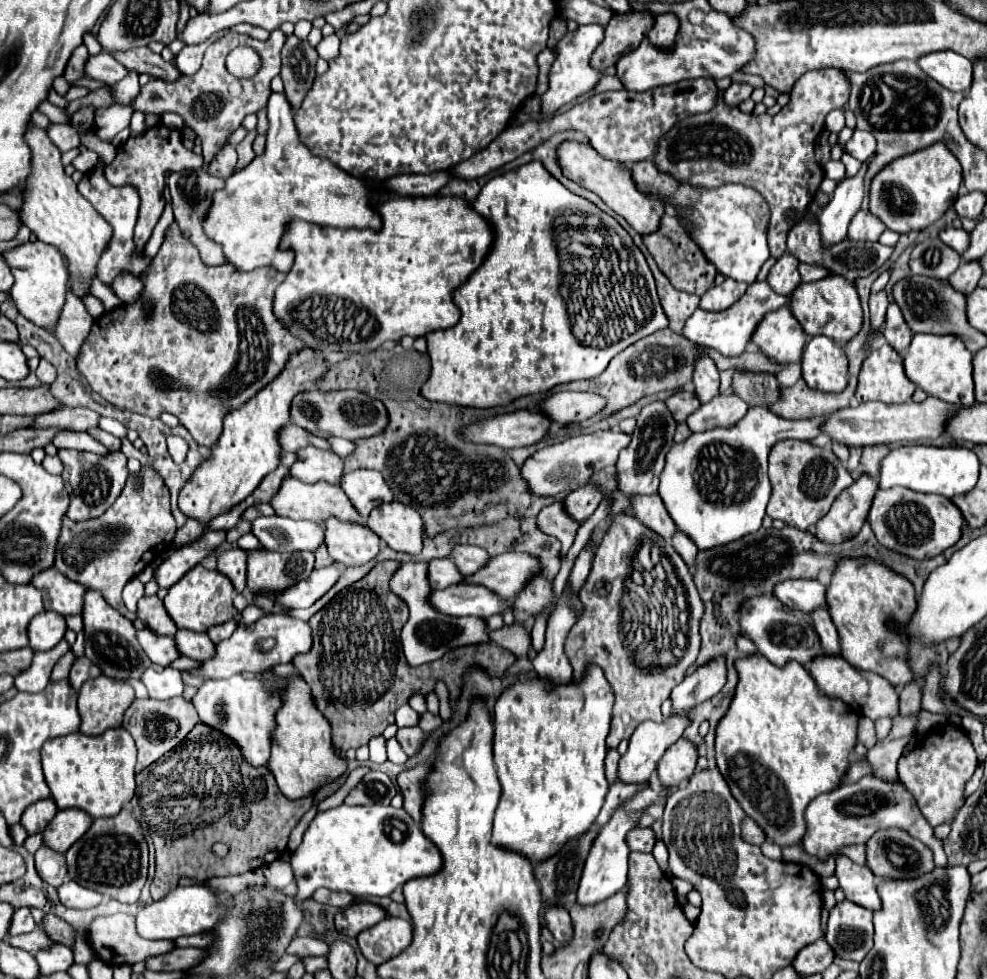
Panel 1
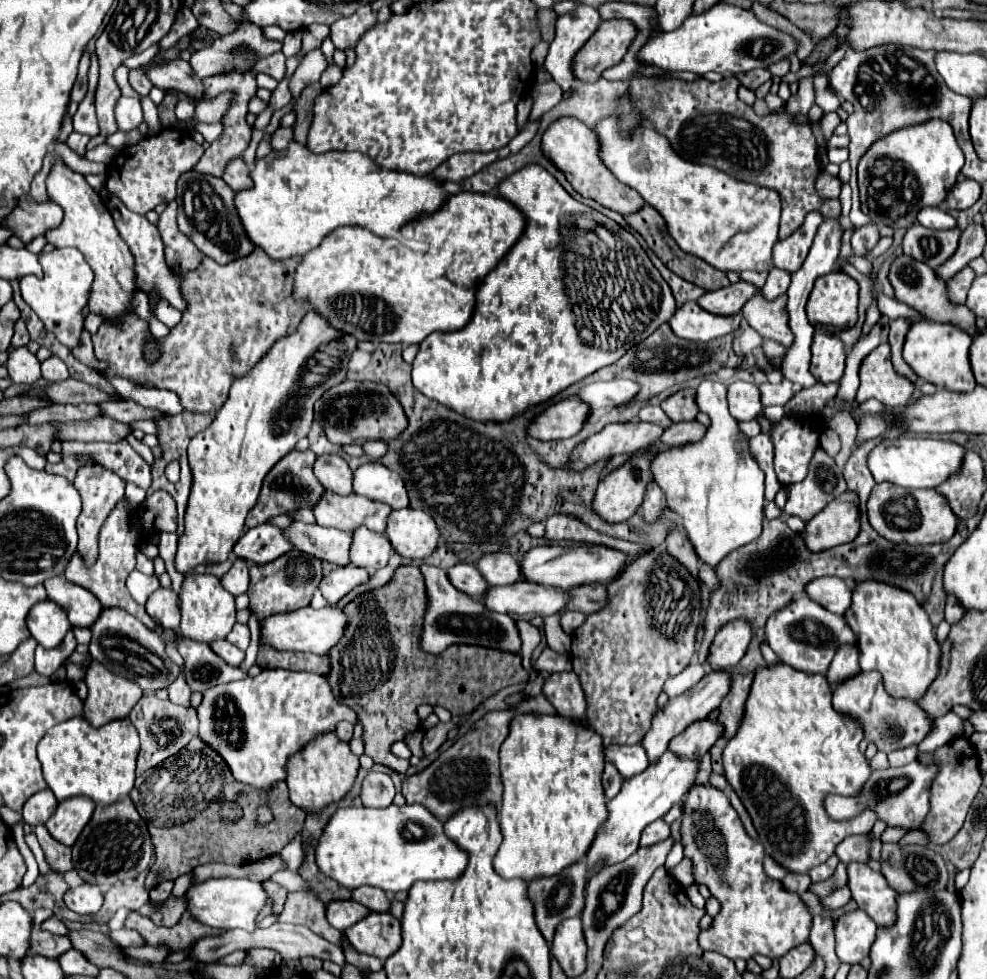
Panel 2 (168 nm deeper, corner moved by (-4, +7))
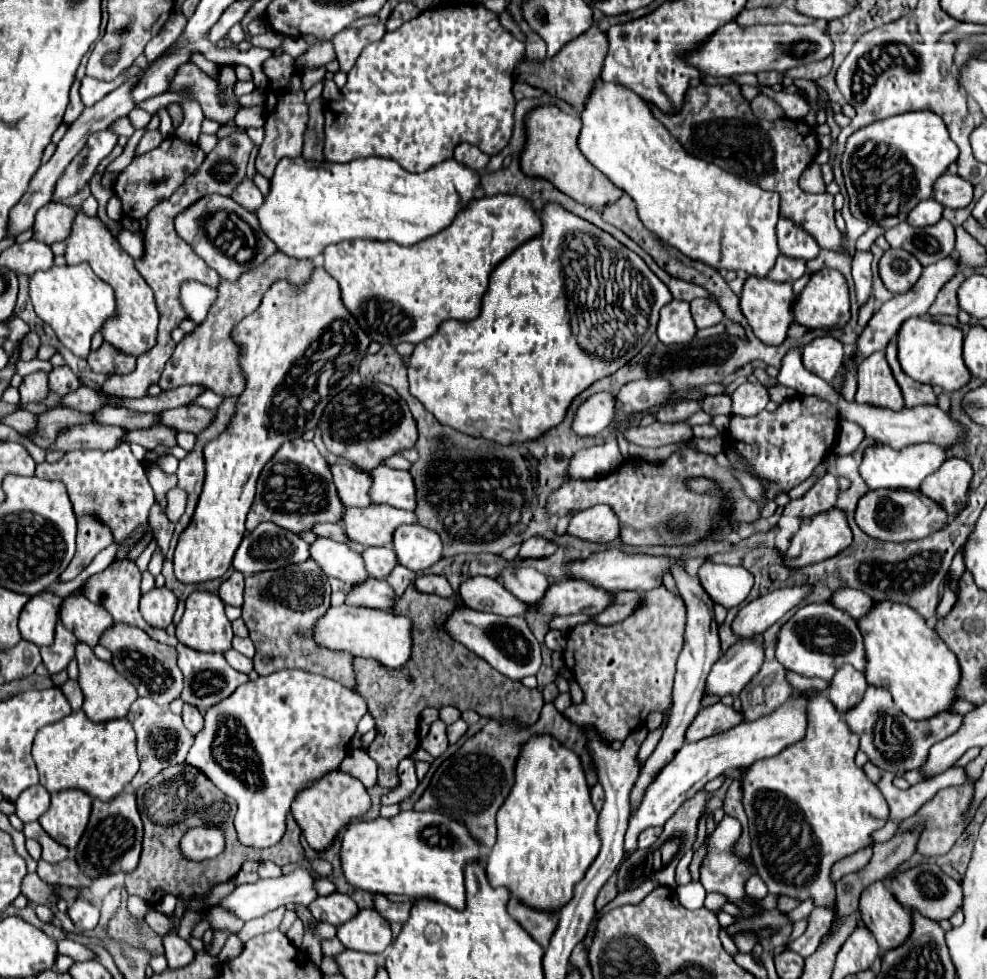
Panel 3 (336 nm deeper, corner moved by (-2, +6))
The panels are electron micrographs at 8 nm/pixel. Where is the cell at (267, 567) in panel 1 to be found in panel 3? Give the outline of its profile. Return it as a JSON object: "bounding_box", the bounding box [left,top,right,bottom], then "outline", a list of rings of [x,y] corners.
{"bounding_box":[243,558,355,688],"outline":[[[311,558],[299,564],[289,564],[281,570],[245,576],[243,620],[257,650],[253,658],[257,674],[265,676],[277,670],[297,668],[333,678],[347,688],[355,688],[355,676],[351,668],[353,656],[349,652],[329,652],[311,640],[311,626],[329,608],[329,596],[331,588],[327,574]]]}

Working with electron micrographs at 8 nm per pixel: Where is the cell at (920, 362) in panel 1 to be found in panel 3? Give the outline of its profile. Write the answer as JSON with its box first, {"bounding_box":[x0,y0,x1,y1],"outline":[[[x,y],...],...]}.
{"bounding_box":[897,318,971,392],"outline":[[[909,318],[897,334],[899,362],[907,376],[913,380],[941,386],[945,392],[961,390],[969,384],[971,374],[963,364],[963,330],[947,324],[931,322],[929,318]]]}

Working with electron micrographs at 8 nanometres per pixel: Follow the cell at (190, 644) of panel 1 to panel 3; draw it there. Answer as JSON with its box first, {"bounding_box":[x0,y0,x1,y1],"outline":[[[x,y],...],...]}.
{"bounding_box":[225,650,253,674],"outline":[[[227,650],[227,652],[225,652],[225,658],[227,658],[227,662],[229,662],[235,670],[239,670],[239,672],[243,672],[243,674],[249,674],[249,672],[253,670],[253,660],[247,658],[247,656],[243,656],[243,654],[239,654],[237,650]]]}

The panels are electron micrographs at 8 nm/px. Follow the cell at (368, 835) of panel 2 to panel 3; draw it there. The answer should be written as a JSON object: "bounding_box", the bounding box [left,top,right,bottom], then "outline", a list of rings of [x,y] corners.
{"bounding_box":[341,810,481,910],"outline":[[[407,810],[399,812],[393,818],[377,816],[375,820],[357,820],[345,828],[345,836],[341,836],[341,870],[345,880],[353,888],[361,888],[367,892],[381,892],[381,894],[403,894],[409,898],[429,896],[439,900],[455,910],[465,908],[465,886],[463,886],[463,864],[469,860],[481,858],[479,844],[469,836],[467,828],[439,812],[417,812]]]}

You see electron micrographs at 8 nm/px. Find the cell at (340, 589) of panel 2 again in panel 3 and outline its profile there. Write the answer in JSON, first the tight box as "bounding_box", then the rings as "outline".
{"bounding_box":[347,578,395,610],"outline":[[[367,578],[361,584],[355,584],[347,596],[347,606],[365,606],[365,608],[377,608],[377,610],[391,610],[395,602],[395,592],[385,580]]]}

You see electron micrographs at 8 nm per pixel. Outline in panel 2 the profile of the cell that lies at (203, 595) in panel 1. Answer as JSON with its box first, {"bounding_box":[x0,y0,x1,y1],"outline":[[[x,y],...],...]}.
{"bounding_box":[181,575,235,643],"outline":[[[191,575],[185,577],[181,593],[181,633],[187,639],[211,643],[217,639],[225,639],[231,627],[235,625],[235,597],[221,587],[221,581],[213,575]]]}

